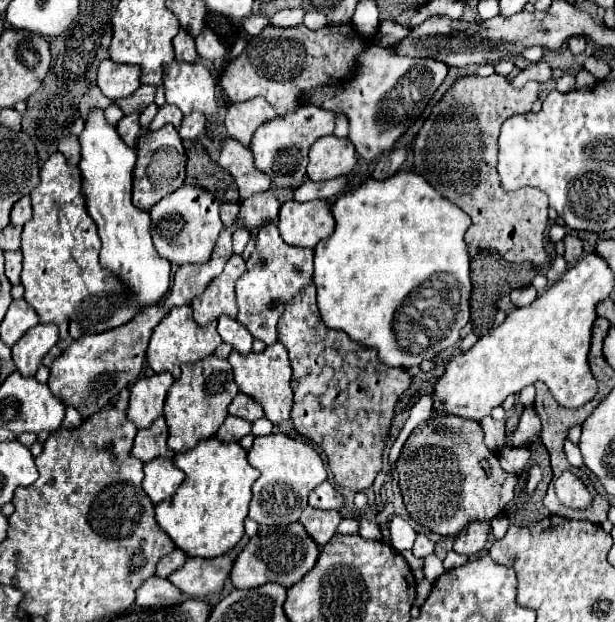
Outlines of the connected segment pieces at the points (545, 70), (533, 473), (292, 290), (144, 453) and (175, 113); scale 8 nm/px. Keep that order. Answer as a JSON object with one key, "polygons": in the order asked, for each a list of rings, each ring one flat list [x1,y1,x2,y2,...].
{"polygons":[[[537,61,537,63,531,63,527,65,517,77,513,77,513,87,523,87,527,81,539,81,539,83,545,83,551,79,551,67,547,61]],[[531,463,529,467,527,467,527,487,525,487,525,493,527,493,527,499,533,495,533,491,535,491,535,487,537,487,537,483,541,481,541,467,537,465,537,463]],[[267,223,257,231,257,247,247,259,247,269,239,277,237,293,237,321,247,327,247,331,265,341,267,345,277,341,277,321,283,315,285,303,291,295,297,295,313,277,313,251,307,247,291,247,283,243,277,227]],[[157,417,151,427,137,431,131,447,131,457,147,463,155,457,173,457,175,453,167,447,167,423,165,417]],[[163,105,159,109,159,113,157,113,157,117,151,121,151,127,149,129,151,131,157,131,157,129,161,129,167,123,171,123,171,125,175,125,179,129,181,119,183,119,183,113,179,111,179,107,175,107,175,105]]]}

